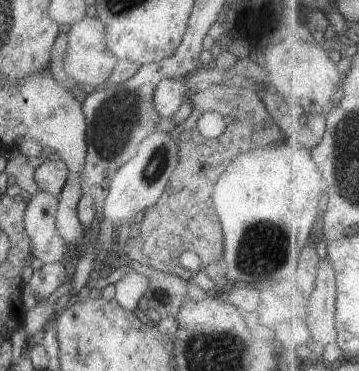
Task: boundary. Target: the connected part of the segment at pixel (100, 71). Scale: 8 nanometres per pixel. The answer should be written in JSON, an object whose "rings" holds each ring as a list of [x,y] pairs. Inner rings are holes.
{"rings":[[[85,16],[71,25],[67,35],[66,48],[62,56],[63,70],[71,82],[93,86],[95,89],[104,86],[118,62],[104,44],[104,24],[96,16]]]}

